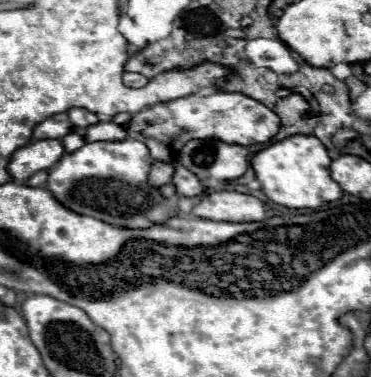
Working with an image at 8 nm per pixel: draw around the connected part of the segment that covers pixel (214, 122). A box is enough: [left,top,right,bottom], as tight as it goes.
[125,90,281,162]

